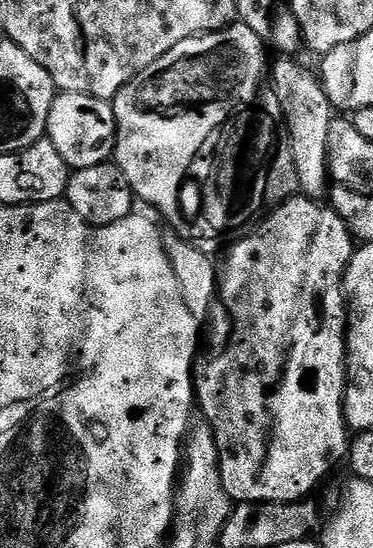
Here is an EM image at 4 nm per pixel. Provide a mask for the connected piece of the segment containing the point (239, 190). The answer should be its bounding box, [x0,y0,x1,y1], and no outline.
[113,21,299,253]

